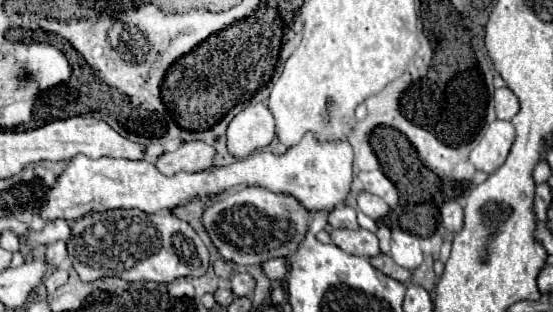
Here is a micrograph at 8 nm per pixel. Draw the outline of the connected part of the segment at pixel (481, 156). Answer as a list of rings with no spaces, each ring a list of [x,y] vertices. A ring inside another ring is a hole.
[[[495,120],[489,130],[485,132],[483,140],[473,148],[473,152],[469,154],[469,162],[485,172],[485,174],[493,174],[507,158],[511,144],[515,138],[515,130],[511,122],[505,120]]]

